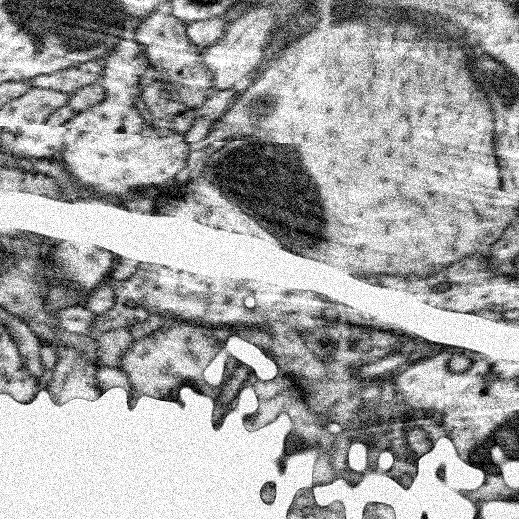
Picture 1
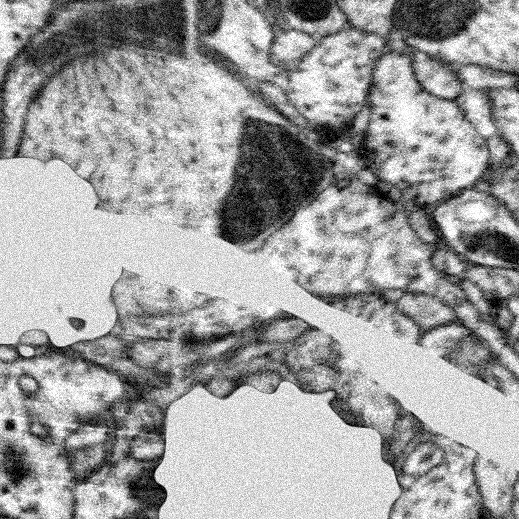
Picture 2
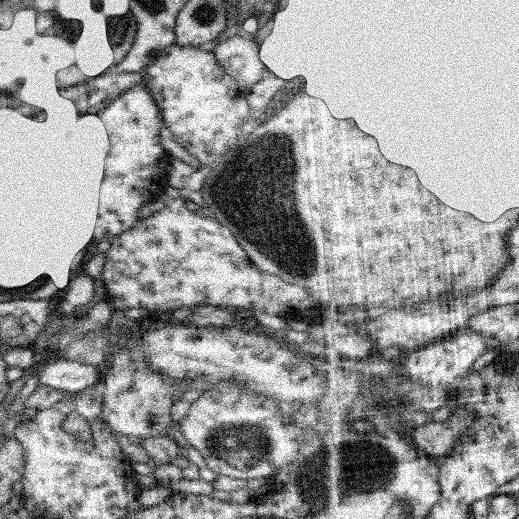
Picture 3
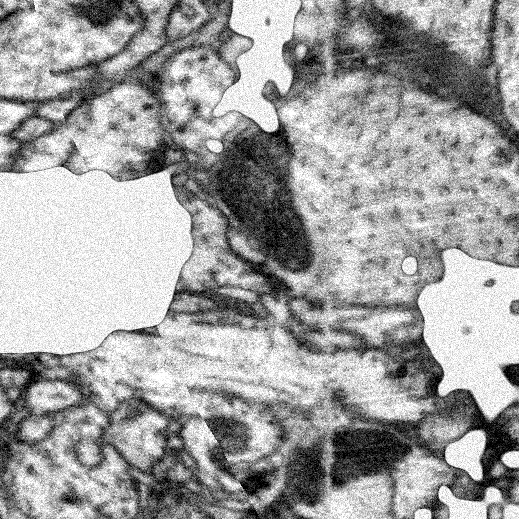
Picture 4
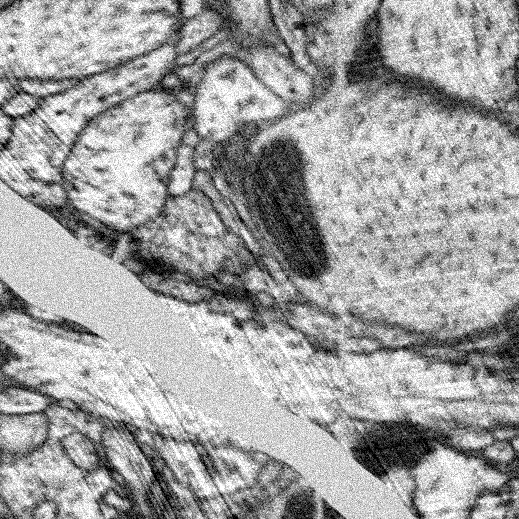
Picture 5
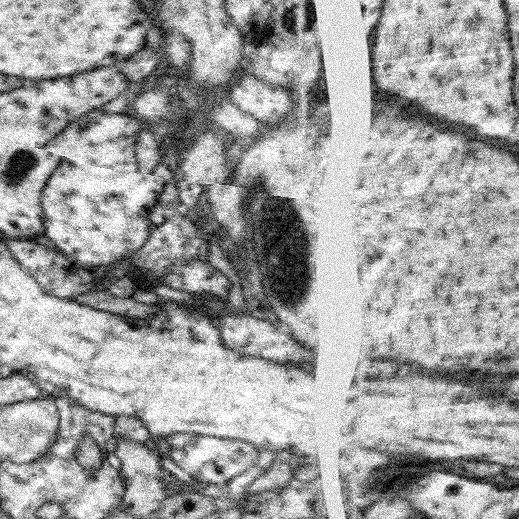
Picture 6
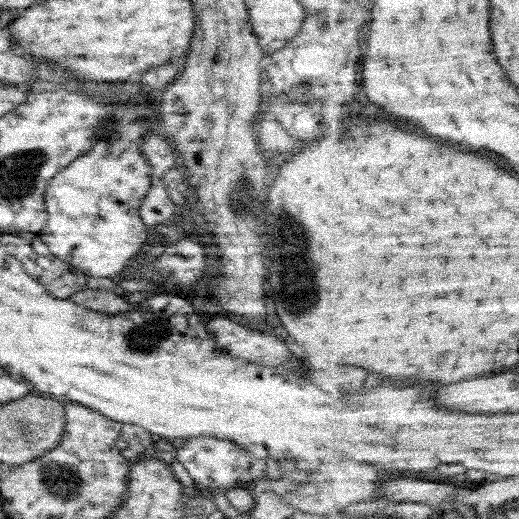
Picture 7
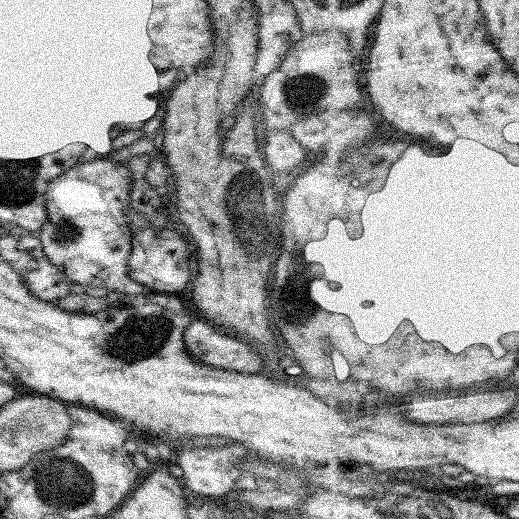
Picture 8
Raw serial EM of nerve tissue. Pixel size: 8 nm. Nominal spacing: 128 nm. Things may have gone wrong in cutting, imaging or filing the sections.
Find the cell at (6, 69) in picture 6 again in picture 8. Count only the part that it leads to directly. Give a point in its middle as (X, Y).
(155, 23)

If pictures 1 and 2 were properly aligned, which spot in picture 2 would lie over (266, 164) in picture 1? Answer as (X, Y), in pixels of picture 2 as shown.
(279, 161)

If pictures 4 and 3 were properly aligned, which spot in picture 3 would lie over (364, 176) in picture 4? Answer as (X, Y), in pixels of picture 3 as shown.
(369, 189)

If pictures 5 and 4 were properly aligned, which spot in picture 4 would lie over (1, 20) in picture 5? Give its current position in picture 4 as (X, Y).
(4, 36)

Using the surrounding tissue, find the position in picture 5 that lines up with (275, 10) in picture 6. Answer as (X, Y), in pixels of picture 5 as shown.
(313, 2)

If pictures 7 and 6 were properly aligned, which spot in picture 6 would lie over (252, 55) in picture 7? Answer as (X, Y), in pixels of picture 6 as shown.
(227, 53)

